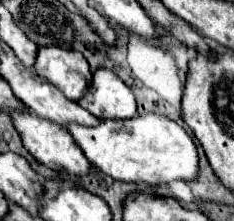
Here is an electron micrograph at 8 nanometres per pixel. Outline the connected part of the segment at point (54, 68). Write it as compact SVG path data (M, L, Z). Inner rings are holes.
M39 47L33 71L53 83L71 101L77 101L91 83L91 69L83 55L63 47Z

